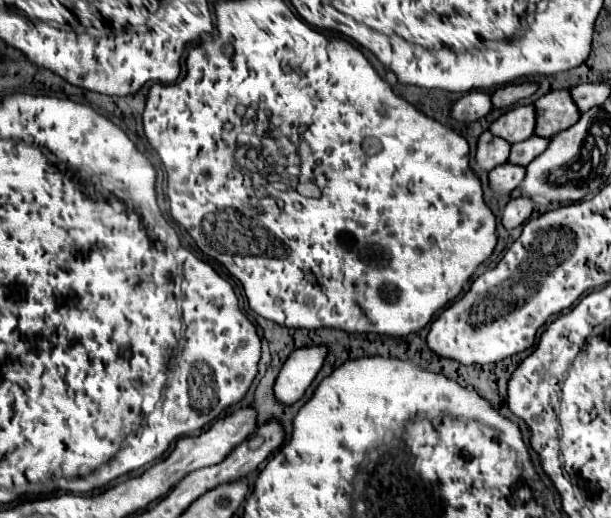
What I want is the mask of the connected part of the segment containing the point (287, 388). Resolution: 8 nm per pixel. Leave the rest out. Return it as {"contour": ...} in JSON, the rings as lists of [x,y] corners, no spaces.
{"contour":[[[302,347],[294,351],[282,365],[280,375],[274,383],[274,395],[278,401],[292,405],[312,385],[326,357],[324,347]]]}

